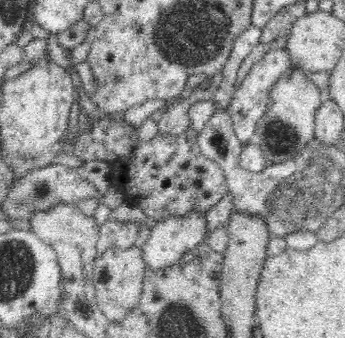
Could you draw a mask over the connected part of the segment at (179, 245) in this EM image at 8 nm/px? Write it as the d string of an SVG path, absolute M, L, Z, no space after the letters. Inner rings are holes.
M193 210L184 217L153 222L149 238L140 247L145 264L154 269L167 268L196 249L208 232L206 215Z

